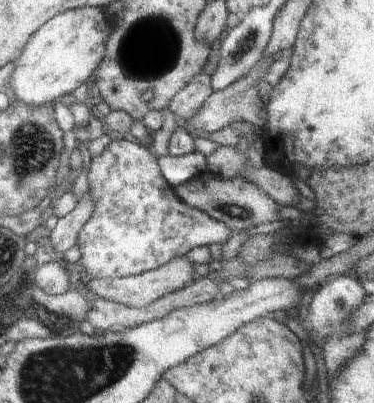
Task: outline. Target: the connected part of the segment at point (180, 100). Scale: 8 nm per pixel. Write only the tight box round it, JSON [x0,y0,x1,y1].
[168,73,213,120]

